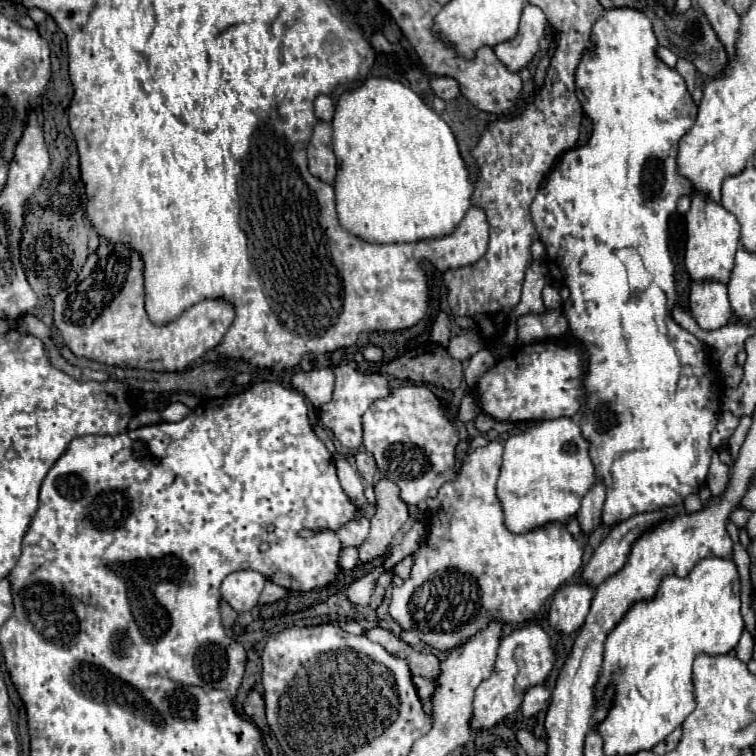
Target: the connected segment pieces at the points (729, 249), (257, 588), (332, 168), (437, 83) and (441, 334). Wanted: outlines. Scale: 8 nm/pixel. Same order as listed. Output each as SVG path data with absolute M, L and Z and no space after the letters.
M693 193L691 209L685 215L687 219L687 249L685 249L685 267L693 281L715 279L727 283L735 251L739 247L739 223L733 213L729 213L721 203L709 199L707 195Z
M235 571L221 583L221 597L237 611L251 611L263 591L265 577L257 571Z
M319 121L315 125L313 137L311 137L309 149L307 149L311 175L315 175L317 179L321 179L329 185L335 181L335 175L337 175L337 161L335 161L331 137L333 137L331 123Z
M433 77L431 79L431 91L441 97L443 101L449 101L449 99L455 99L459 95L459 85L455 79L451 77Z
M445 313L437 315L433 329L431 329L431 341L441 347L447 347L447 343L449 343L449 317Z

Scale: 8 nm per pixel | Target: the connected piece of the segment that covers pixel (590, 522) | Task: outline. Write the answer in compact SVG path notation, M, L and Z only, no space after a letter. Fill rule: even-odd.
M597 481L587 495L581 501L581 509L577 513L577 519L581 523L581 529L591 533L595 527L599 527L601 523L601 509L605 503L605 485L603 481Z

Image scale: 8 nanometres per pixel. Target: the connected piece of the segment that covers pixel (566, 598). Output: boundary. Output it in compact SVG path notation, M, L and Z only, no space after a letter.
M571 583L561 587L549 607L549 623L561 633L577 631L591 607L593 587L589 583Z

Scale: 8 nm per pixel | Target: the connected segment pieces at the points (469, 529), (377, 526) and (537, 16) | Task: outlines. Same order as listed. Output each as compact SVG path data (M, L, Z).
M489 441L485 447L465 455L457 479L445 483L437 497L427 499L431 517L429 537L415 553L411 577L401 587L393 587L391 591L389 615L403 629L415 629L421 641L437 651L449 651L465 643L467 637L481 631L493 617L505 623L525 623L533 619L541 605L563 583L571 581L583 565L583 545L567 531L565 523L547 523L523 535L517 535L505 527L503 507L495 491L501 459L503 445L499 441Z
M381 479L375 485L377 513L371 519L371 531L365 543L359 547L359 563L369 563L381 557L393 543L399 529L409 519L407 505L399 497L397 485L389 479Z
M525 3L519 33L511 41L503 41L497 47L493 47L493 51L511 71L519 71L537 53L545 29L547 29L547 21L543 11L531 3Z

